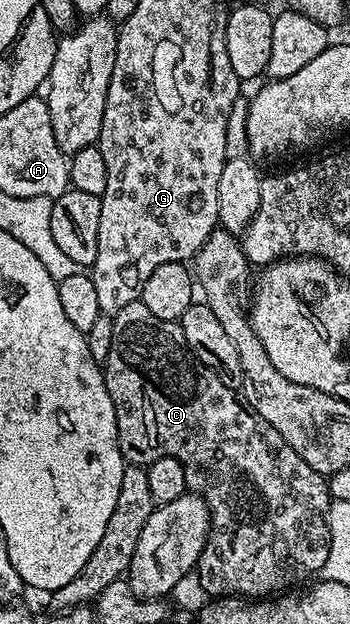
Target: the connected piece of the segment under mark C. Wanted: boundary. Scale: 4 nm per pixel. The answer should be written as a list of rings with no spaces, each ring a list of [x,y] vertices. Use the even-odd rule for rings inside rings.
[[[136,301],[125,305],[111,319],[111,344],[107,354],[107,362],[102,364],[103,380],[109,389],[109,397],[113,397],[113,409],[117,417],[117,441],[119,451],[124,460],[131,465],[149,465],[157,461],[160,454],[172,455],[185,469],[185,481],[188,492],[200,495],[207,503],[207,508],[211,510],[211,521],[207,533],[207,543],[203,546],[203,552],[197,564],[197,572],[200,575],[201,584],[211,597],[271,597],[276,593],[286,592],[294,583],[299,583],[302,579],[310,580],[311,574],[322,572],[325,565],[325,557],[329,555],[329,545],[327,544],[327,508],[331,506],[333,500],[329,490],[329,483],[319,472],[314,471],[307,462],[299,456],[293,448],[269,425],[269,421],[262,419],[259,414],[252,411],[250,406],[237,394],[236,388],[226,387],[187,347],[185,333],[181,333],[178,322],[165,321],[157,317],[150,309],[145,309],[141,301]]]

